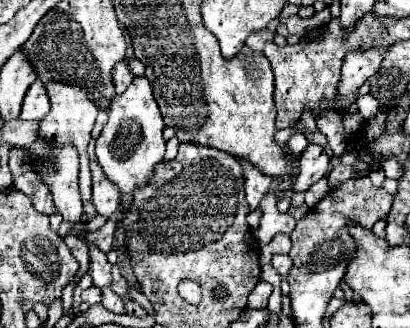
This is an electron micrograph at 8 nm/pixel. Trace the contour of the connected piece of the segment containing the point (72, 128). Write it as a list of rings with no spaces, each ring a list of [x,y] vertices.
[[[47,80],[45,82],[45,90],[49,94],[51,100],[51,110],[49,114],[41,120],[39,124],[39,134],[45,136],[47,140],[55,138],[57,142],[65,144],[65,140],[73,140],[75,148],[79,150],[79,158],[81,158],[81,172],[79,172],[79,188],[81,188],[81,198],[83,198],[83,206],[85,206],[85,216],[87,218],[95,218],[97,210],[91,202],[91,172],[89,172],[89,156],[87,156],[87,144],[91,140],[91,130],[95,124],[95,118],[99,114],[99,108],[93,104],[93,100],[89,100],[89,96],[75,84],[69,82],[61,82],[61,80]]]

